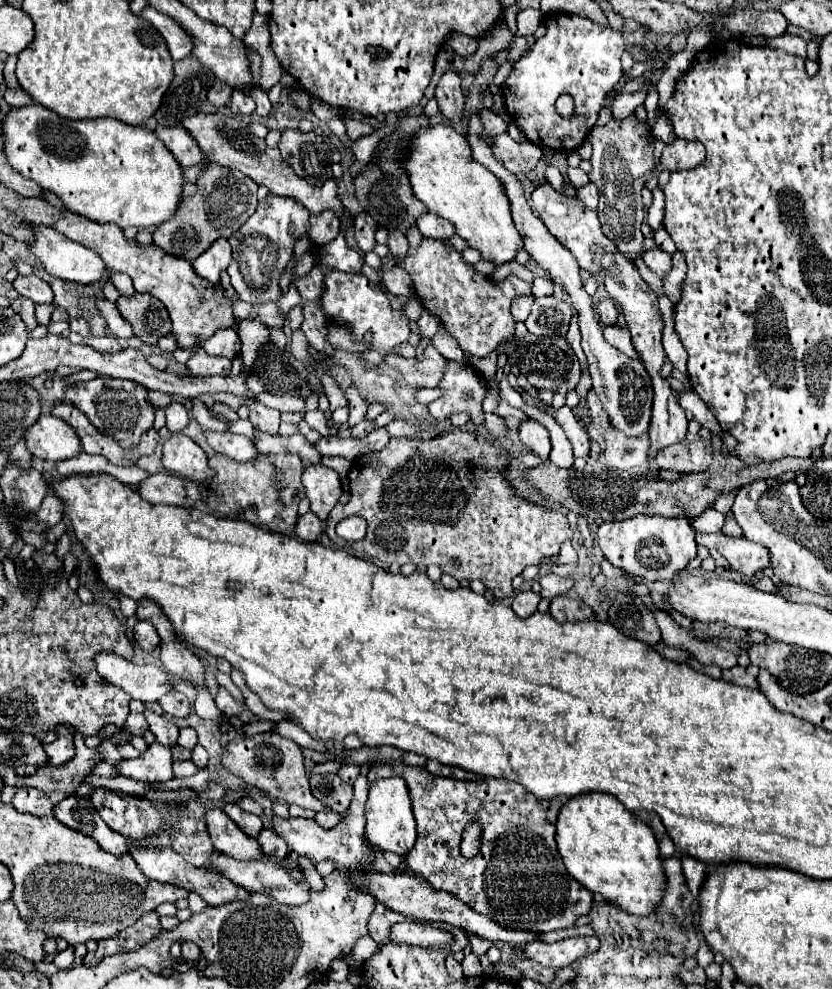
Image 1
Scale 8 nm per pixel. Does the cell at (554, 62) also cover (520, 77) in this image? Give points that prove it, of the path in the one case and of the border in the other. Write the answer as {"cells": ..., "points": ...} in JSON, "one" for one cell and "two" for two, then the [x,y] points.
{"cells":"one","points":[[538,70]]}

